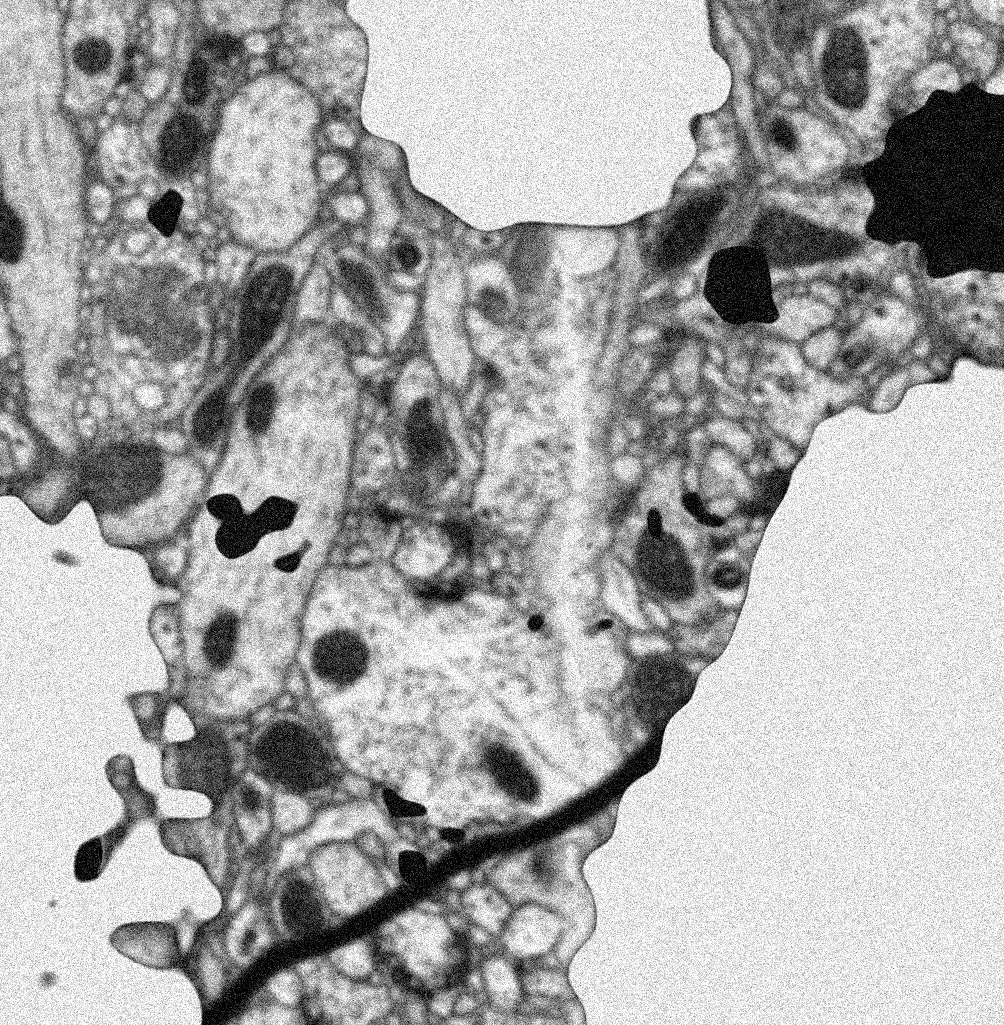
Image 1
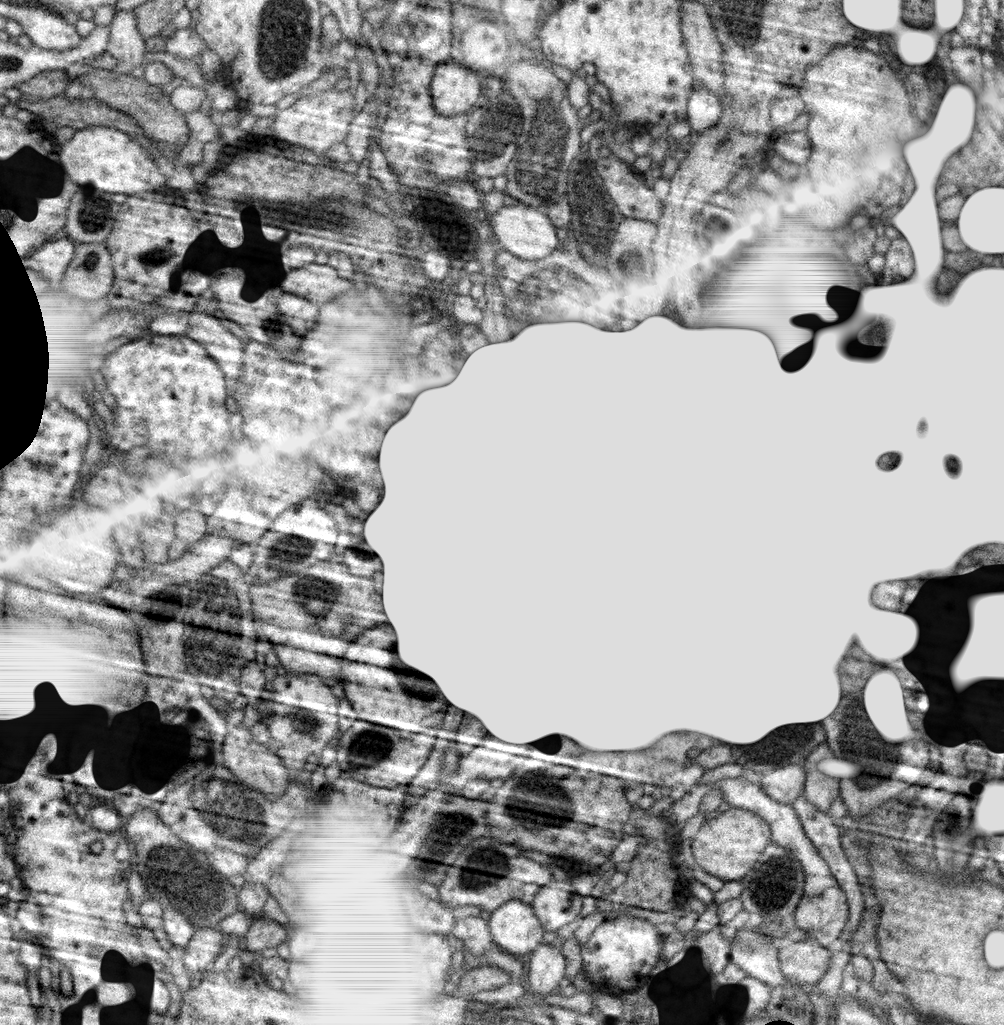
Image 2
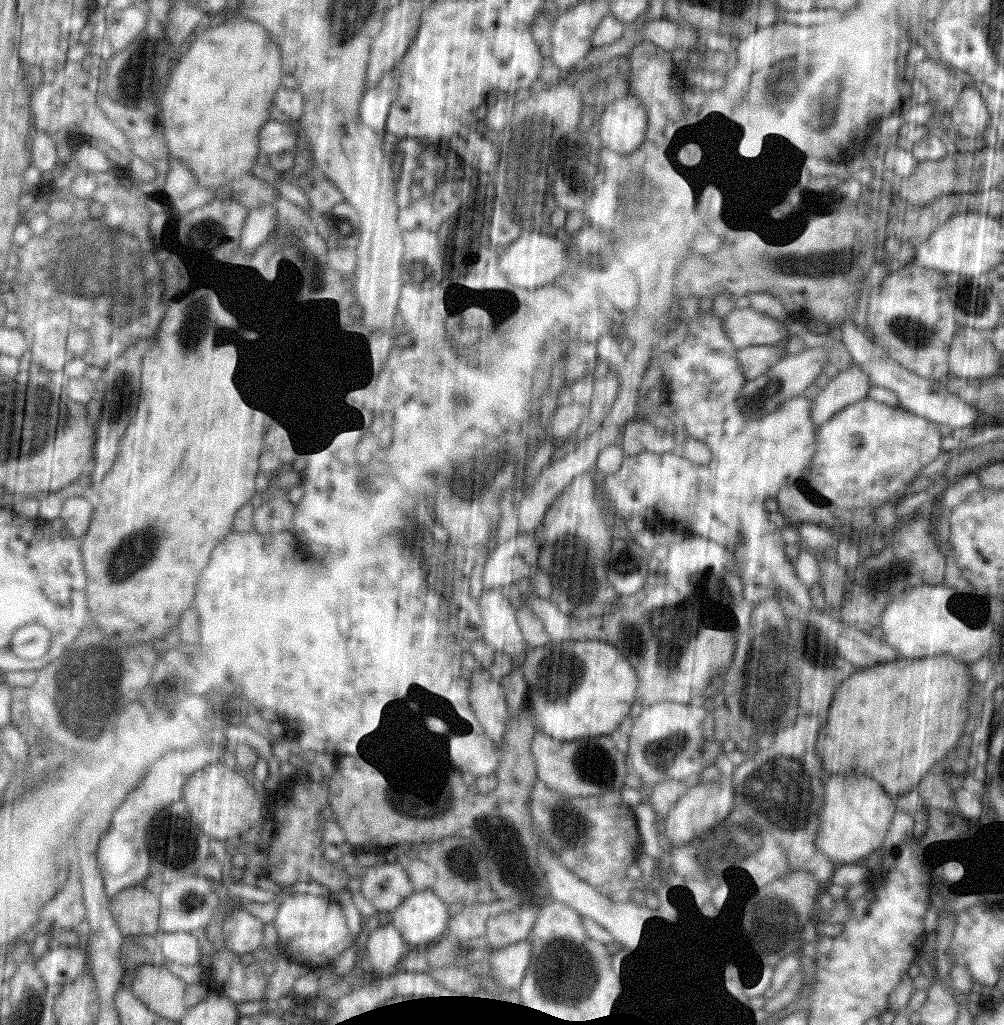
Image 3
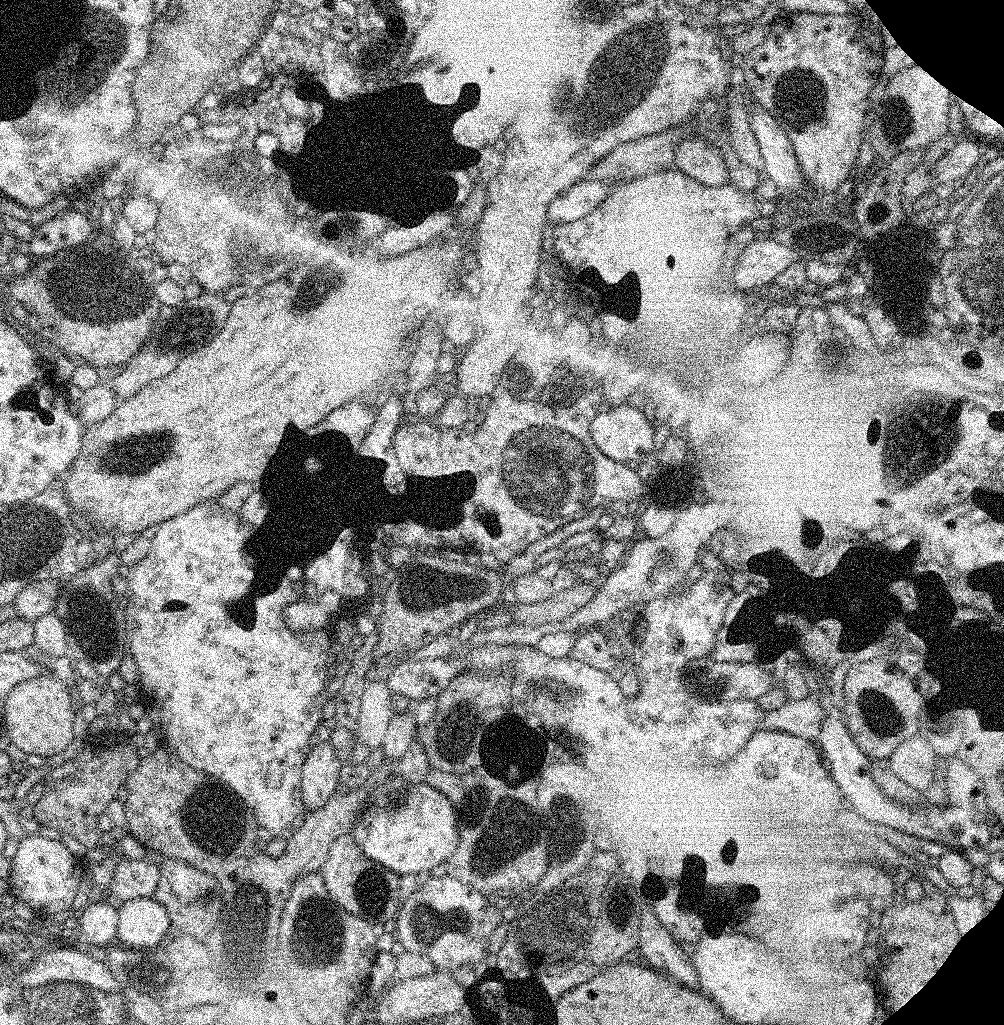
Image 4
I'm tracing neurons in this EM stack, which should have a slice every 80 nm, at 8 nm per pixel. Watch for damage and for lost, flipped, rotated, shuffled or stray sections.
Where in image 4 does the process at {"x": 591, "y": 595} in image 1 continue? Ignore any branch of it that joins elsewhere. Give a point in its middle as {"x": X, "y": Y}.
{"x": 661, "y": 727}

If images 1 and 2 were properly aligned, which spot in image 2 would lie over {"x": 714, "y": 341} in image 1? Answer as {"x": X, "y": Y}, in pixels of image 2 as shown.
{"x": 403, "y": 317}

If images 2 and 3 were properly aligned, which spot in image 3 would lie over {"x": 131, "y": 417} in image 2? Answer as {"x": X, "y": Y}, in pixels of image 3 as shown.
{"x": 905, "y": 492}

